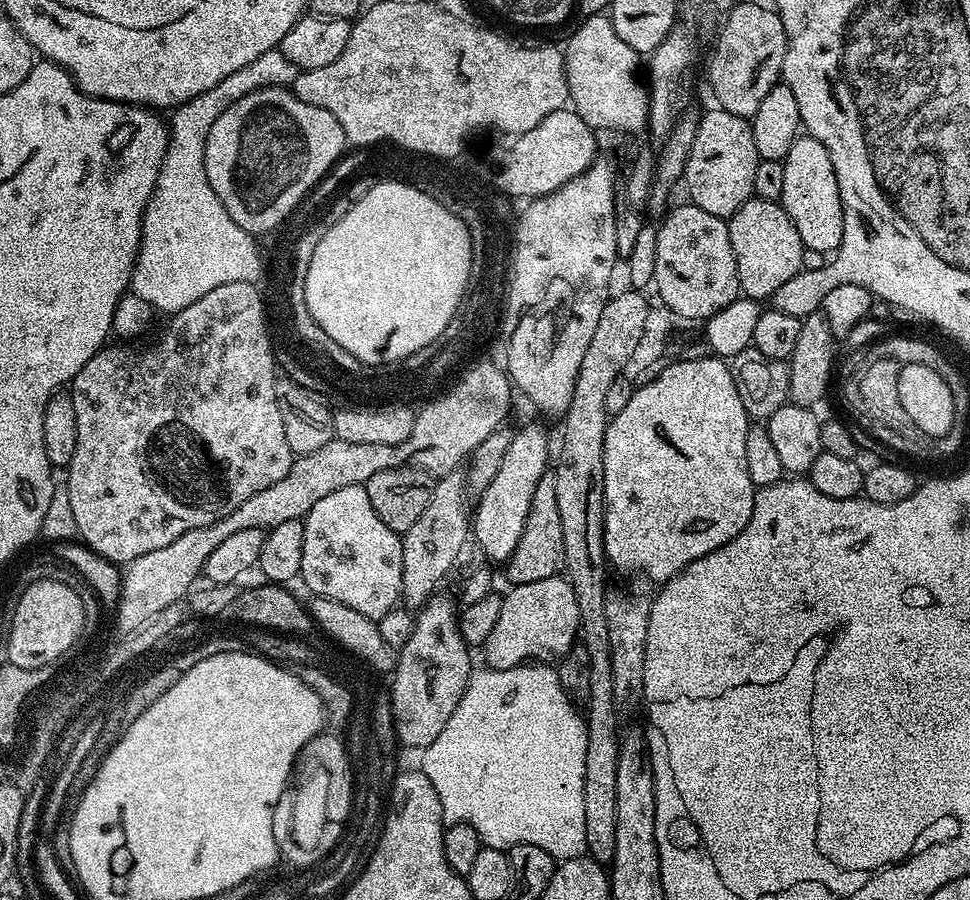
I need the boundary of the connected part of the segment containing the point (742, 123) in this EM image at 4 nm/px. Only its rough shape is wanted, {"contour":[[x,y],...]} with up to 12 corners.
{"contour":[[712,106],[684,167],[687,199],[732,216],[753,199],[751,123]]}

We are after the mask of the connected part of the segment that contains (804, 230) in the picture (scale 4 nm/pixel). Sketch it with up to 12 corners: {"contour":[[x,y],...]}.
{"contour":[[801,134],[779,203],[805,248],[835,253],[844,207],[826,146]]}

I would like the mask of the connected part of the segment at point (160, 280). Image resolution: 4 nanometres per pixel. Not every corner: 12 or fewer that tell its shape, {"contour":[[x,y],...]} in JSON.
{"contour":[[273,50],[171,113],[130,285],[175,314],[250,266],[222,254],[206,138],[234,102],[291,86]]}

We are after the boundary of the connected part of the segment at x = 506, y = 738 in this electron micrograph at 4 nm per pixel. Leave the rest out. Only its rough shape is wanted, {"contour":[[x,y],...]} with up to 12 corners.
{"contour":[[540,662],[469,675],[418,764],[481,845],[585,855],[588,729]]}

